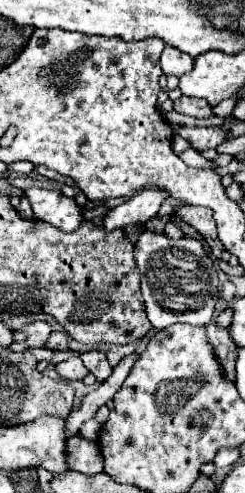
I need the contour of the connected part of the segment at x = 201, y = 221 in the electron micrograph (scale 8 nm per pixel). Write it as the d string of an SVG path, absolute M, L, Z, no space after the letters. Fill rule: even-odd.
M184 204L184 206L176 206L174 214L178 214L184 222L188 222L192 228L196 228L206 238L206 242L210 244L214 256L220 258L224 254L226 248L224 248L224 244L218 238L212 210L208 210L204 206L188 206L188 204Z

